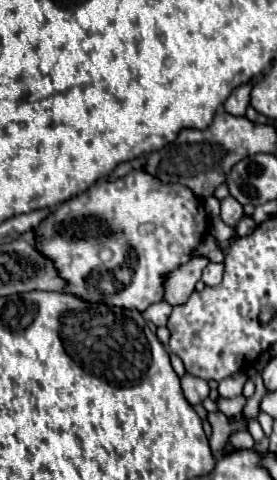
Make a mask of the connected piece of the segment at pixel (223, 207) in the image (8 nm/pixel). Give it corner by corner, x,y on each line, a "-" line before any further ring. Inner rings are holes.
226,196
224,200
220,200
220,218
224,224
228,226
236,226
238,220
242,218
244,210
242,210
242,204
236,202
236,198
232,196

